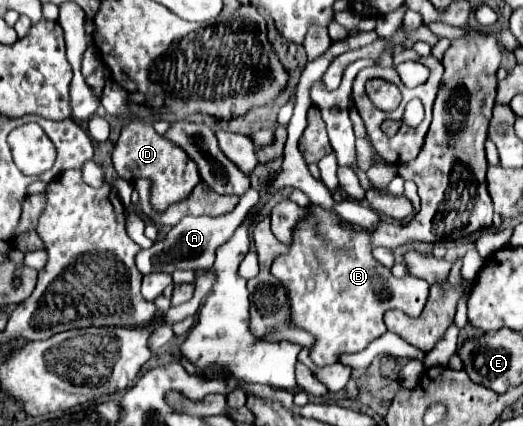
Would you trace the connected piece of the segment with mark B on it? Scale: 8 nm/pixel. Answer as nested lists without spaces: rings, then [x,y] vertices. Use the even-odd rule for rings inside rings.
[[[312,202],[308,206],[308,210],[310,210],[310,214],[296,224],[296,228],[292,232],[292,242],[288,244],[288,248],[332,248],[332,250],[288,250],[288,254],[276,256],[270,272],[286,288],[290,312],[292,312],[288,326],[302,328],[314,336],[314,346],[312,346],[312,354],[310,354],[314,366],[330,366],[330,364],[336,364],[342,354],[362,352],[372,340],[382,336],[386,332],[386,326],[382,320],[386,310],[398,308],[398,306],[408,306],[408,314],[418,316],[428,300],[430,284],[416,276],[404,276],[404,278],[392,276],[390,268],[382,266],[372,256],[372,242],[370,242],[368,230],[346,228],[344,226],[346,220],[340,214],[336,214],[334,210],[324,210]],[[310,260],[320,260],[320,262],[318,262],[318,266],[314,266]]]

